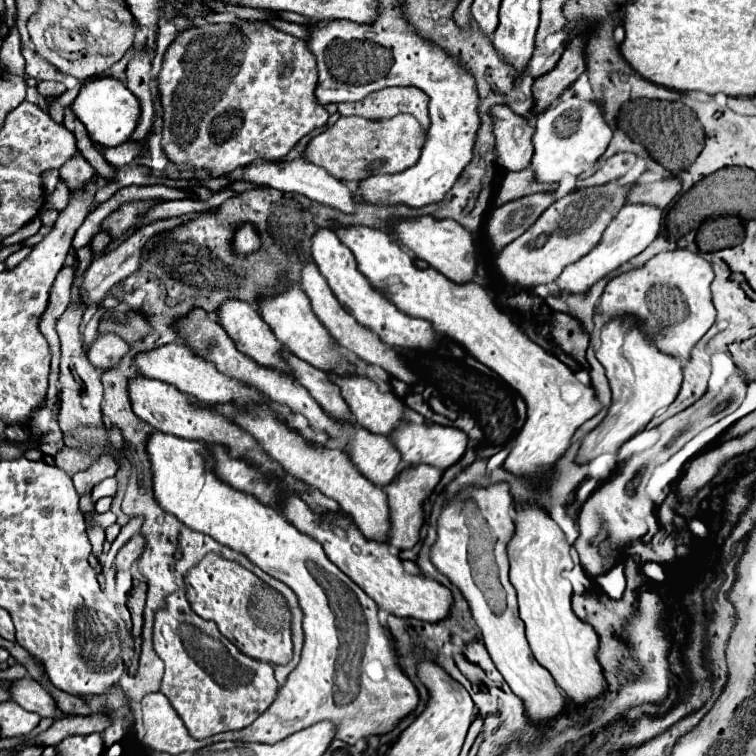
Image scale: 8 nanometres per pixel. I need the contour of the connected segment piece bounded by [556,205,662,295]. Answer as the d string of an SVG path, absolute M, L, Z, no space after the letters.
M624 205L620 213L610 221L608 229L604 231L604 237L600 239L600 245L592 249L592 253L586 253L576 265L568 265L564 273L556 279L558 293L560 295L570 295L570 293L588 293L596 281L606 277L610 271L618 269L622 263L630 261L636 257L640 251L644 251L658 235L660 231L660 217L662 209L658 207L648 207L648 205Z

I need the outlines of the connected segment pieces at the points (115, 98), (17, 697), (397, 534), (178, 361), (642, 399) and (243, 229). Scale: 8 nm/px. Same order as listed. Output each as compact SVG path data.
M102 77L92 83L86 83L80 89L78 97L72 103L72 111L88 129L92 141L104 147L116 147L116 145L126 143L130 135L134 133L138 119L140 119L140 101L122 81L114 77Z
M24 677L16 681L16 689L12 691L12 701L16 701L28 711L36 711L40 717L56 715L56 705L52 705L50 693L32 677Z
M412 465L404 469L396 481L388 483L384 491L388 493L388 505L390 505L390 531L388 531L388 543L402 551L412 549L420 539L420 527L422 527L422 503L428 499L428 495L434 491L442 477L442 471L432 465Z
M166 343L162 347L138 353L138 355L134 355L132 363L144 377L160 379L168 385L174 385L176 389L180 389L182 393L186 393L190 397L196 397L198 401L206 401L206 403L224 403L224 401L242 401L242 403L246 403L246 401L254 403L256 401L256 403L262 403L264 401L264 397L260 393L256 393L256 389L218 373L212 363L196 357L188 347L184 347L180 343Z
M614 319L600 331L602 345L596 359L604 365L612 391L612 403L600 425L588 431L576 455L576 463L588 463L602 453L616 453L624 441L642 431L662 409L666 409L680 391L682 363L658 351L652 341L630 319Z
M252 223L236 225L236 229L232 231L230 245L232 245L232 253L238 257L244 257L248 253L256 253L262 245L260 233L256 233L256 225L252 225Z

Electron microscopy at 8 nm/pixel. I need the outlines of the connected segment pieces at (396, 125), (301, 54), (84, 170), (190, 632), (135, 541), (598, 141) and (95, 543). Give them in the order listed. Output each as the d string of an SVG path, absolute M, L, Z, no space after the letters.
M396 115L396 117L384 119L384 121L366 121L362 117L340 117L330 129L326 129L324 133L316 135L310 141L310 145L306 149L306 157L310 163L326 169L336 179L362 181L364 173L400 173L400 171L408 169L410 165L414 165L420 157L424 137L426 137L426 131L420 129L420 123L412 115Z
M238 21L238 23L220 23L220 25L204 25L204 27L192 27L186 29L164 53L162 69L158 75L158 91L160 91L160 105L162 105L162 149L170 161L174 161L180 169L184 165L192 165L194 169L206 167L212 171L214 177L222 177L228 171L234 171L236 167L248 165L254 159L282 159L302 137L306 137L316 127L326 125L328 113L322 105L314 99L314 87L318 81L316 71L316 59L308 51L306 43L294 35L282 33L266 23L252 23L252 21Z
M78 153L76 157L70 157L62 167L60 167L60 177L64 177L64 181L68 183L68 187L78 187L88 183L88 179L92 177L92 167L90 163Z
M184 591L172 593L166 599L166 607L156 613L154 649L166 665L160 691L170 699L194 739L244 729L276 699L274 667L240 653L232 641L220 635L214 621L204 621L192 613Z
M134 535L116 555L116 571L126 571L132 567L132 563L142 555L144 551L144 539L140 535Z
M570 97L548 107L536 123L532 143L534 155L530 161L532 179L536 183L558 183L564 175L578 177L586 163L596 161L608 147L612 139L612 129L604 123L600 107L594 101L580 101Z
M86 523L88 527L88 537L90 537L90 543L92 543L92 553L100 557L102 553L102 543L104 543L104 531L100 527L94 527L90 523Z

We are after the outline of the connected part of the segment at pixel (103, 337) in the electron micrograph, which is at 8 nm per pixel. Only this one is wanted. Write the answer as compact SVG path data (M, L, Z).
M98 333L98 337L90 345L86 345L86 355L90 363L102 371L116 365L126 351L126 341L116 333Z

